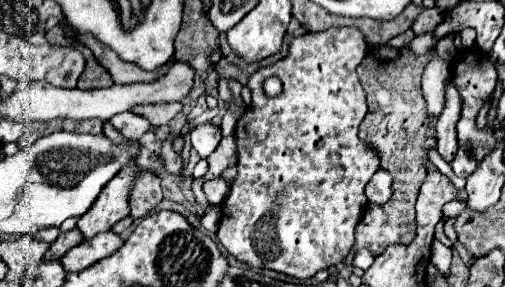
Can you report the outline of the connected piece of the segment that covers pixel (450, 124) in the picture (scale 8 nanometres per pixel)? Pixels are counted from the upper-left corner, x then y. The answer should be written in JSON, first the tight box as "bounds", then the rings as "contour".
{"bounds":[437,80,461,164],"contour":[[[447,80],[447,102],[445,110],[437,122],[437,152],[439,156],[451,164],[457,148],[457,138],[455,138],[455,124],[459,120],[459,108],[461,108],[461,98],[459,92],[455,90],[453,80]]]}

